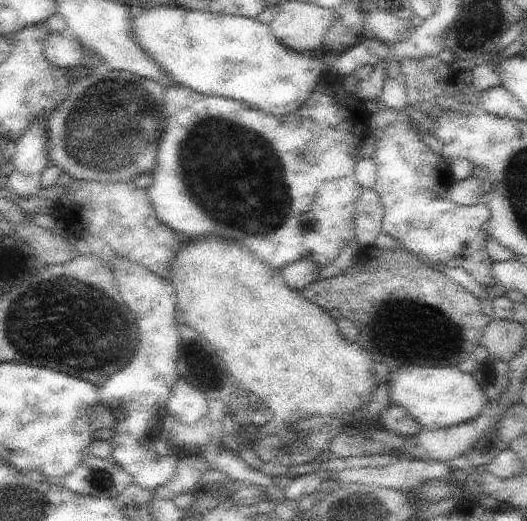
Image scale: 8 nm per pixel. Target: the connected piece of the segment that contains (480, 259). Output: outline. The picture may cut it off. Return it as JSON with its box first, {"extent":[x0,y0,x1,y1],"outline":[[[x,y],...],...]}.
{"extent":[369,110,498,294],"outline":[[[380,110],[370,115],[369,128],[381,128],[380,137],[375,141],[375,158],[378,170],[373,189],[380,195],[385,208],[381,230],[397,240],[397,244],[422,263],[460,267],[470,273],[490,294],[490,286],[498,284],[493,273],[494,261],[486,249],[488,221],[491,210],[488,196],[473,205],[461,205],[450,196],[453,184],[450,165],[442,154],[434,153],[418,133],[418,125],[402,111]]]}

